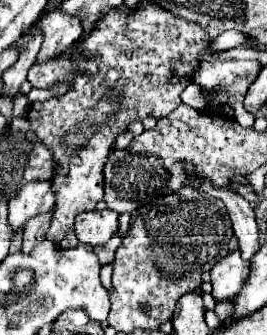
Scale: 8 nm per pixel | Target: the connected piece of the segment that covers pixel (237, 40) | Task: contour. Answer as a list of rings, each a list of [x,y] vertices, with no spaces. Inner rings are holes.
[[[232,29],[224,31],[221,35],[214,39],[209,51],[223,51],[240,46],[250,48],[250,46],[246,43],[246,36],[242,32]]]

